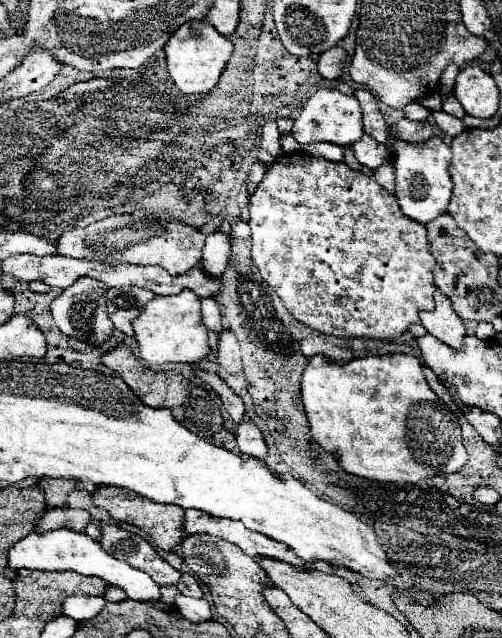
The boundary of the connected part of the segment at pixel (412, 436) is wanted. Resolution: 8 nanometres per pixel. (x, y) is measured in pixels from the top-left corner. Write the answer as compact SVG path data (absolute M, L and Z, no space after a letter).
M389 354L389 356L365 356L365 358L355 358L347 364L337 364L325 356L313 356L309 358L309 366L303 372L303 380L301 380L301 396L303 396L303 406L309 418L309 426L311 426L311 434L313 438L327 450L333 452L339 458L339 464L357 476L365 476L369 480L379 480L379 482L419 482L419 480L427 480L433 478L437 474L443 474L443 460L447 460L447 440L461 440L461 428L459 422L455 420L453 412L449 410L449 406L445 402L441 402L437 398L437 394L429 388L425 376L423 376L423 366L415 356L407 356L407 354Z

